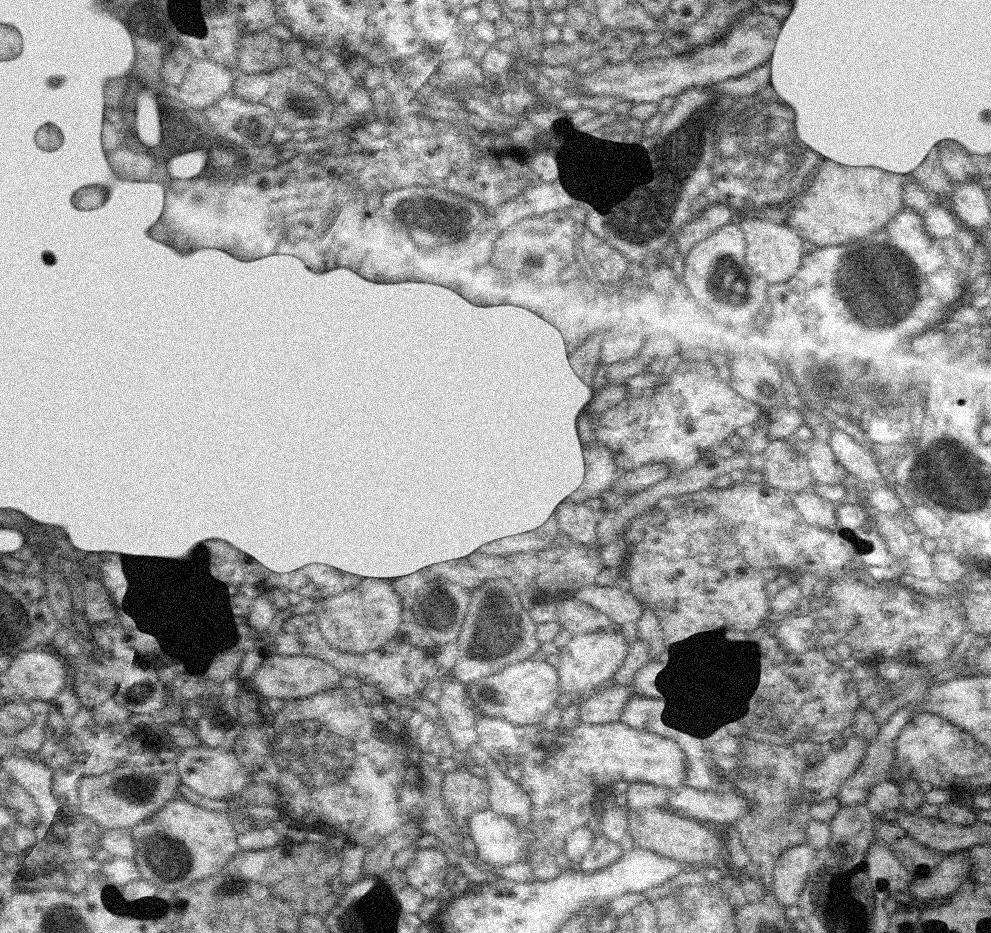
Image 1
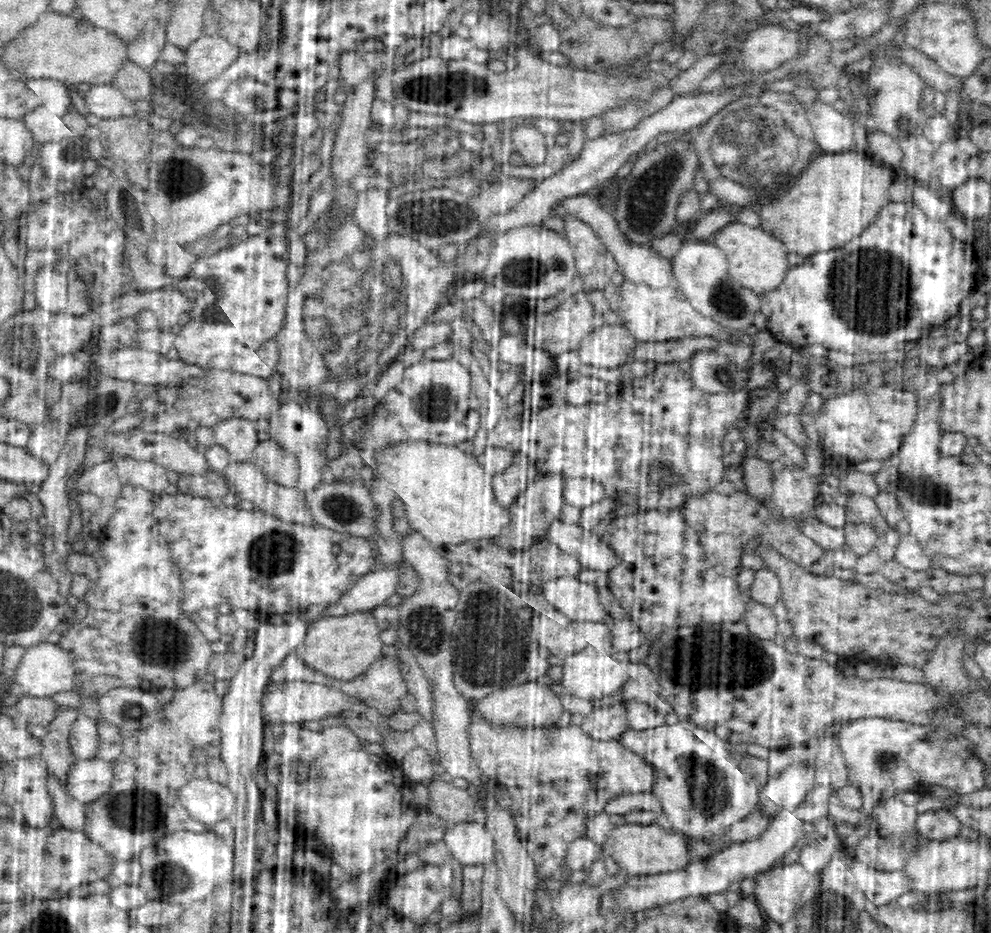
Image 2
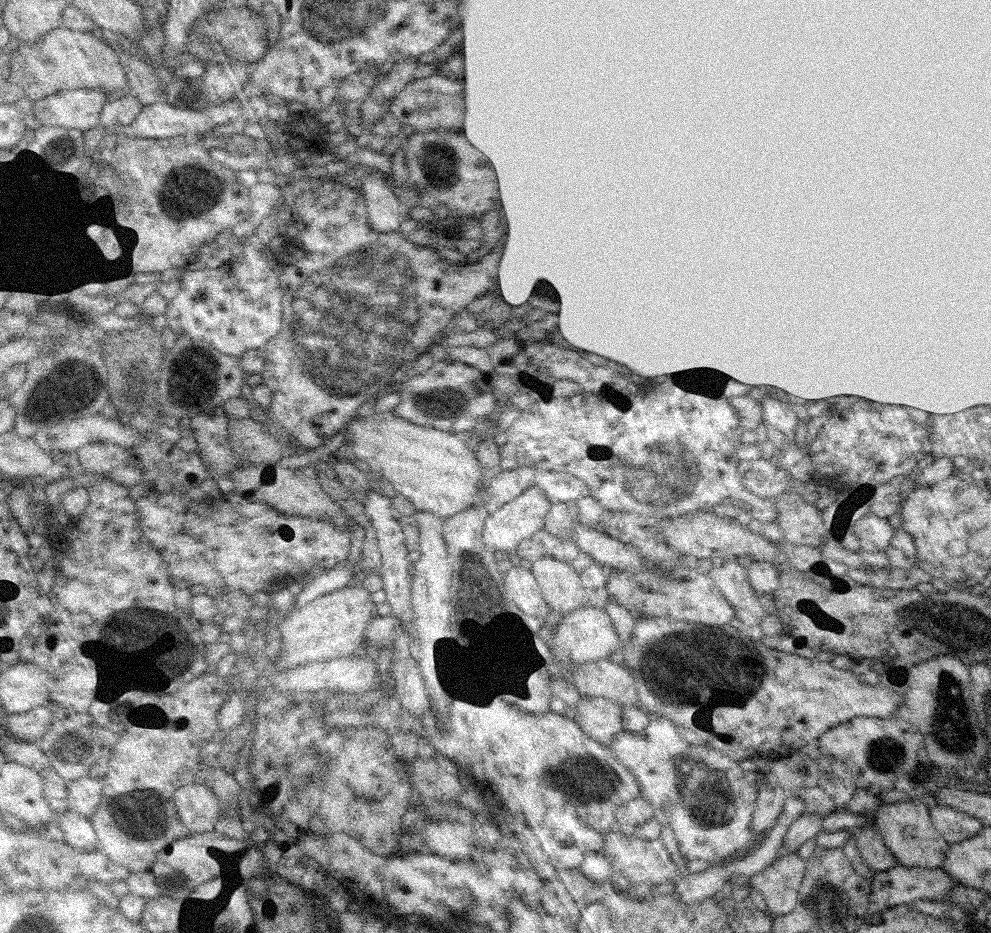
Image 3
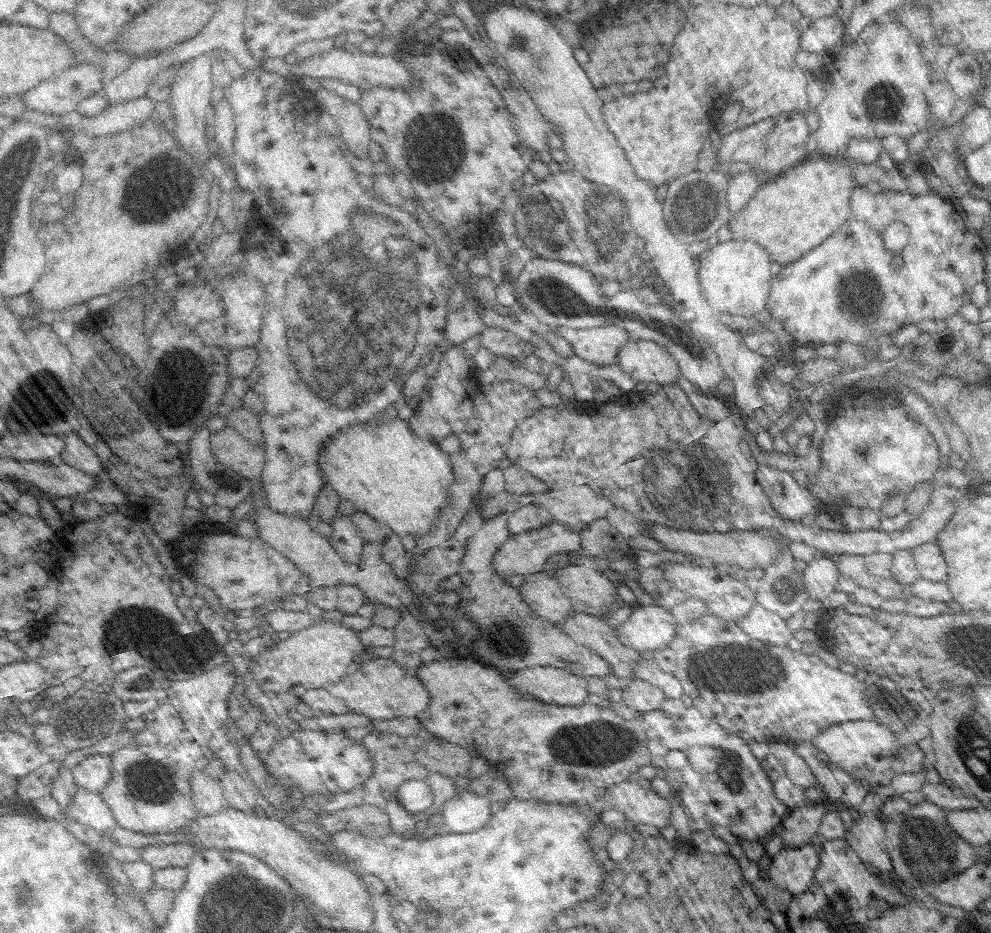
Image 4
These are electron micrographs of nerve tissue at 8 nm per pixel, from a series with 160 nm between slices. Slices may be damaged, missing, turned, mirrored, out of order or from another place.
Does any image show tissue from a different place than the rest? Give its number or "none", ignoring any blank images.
none

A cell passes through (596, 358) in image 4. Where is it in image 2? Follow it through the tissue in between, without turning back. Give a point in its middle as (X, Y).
(560, 331)

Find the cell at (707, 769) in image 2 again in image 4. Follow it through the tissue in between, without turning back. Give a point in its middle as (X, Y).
(723, 784)

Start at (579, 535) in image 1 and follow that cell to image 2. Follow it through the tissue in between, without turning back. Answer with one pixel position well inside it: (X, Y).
(594, 553)

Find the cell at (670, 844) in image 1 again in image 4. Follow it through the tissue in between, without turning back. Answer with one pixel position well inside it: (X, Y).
(645, 806)

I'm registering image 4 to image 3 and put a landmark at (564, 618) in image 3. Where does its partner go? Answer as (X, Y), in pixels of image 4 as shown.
(607, 627)

